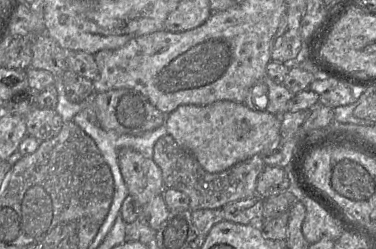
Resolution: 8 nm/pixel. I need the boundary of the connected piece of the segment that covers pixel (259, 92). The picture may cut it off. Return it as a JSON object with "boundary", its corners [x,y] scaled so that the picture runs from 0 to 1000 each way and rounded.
{"boundary":[[[707,297],[662,357],[649,418],[670,442],[753,462],[766,450],[761,418],[779,386],[753,337],[731,333]]]}

